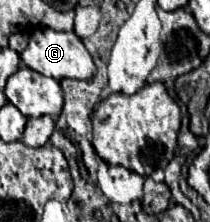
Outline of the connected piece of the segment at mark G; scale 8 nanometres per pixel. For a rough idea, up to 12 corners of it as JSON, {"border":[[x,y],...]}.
{"border":[[38,28],[20,58],[56,80],[94,76],[74,32]]}

